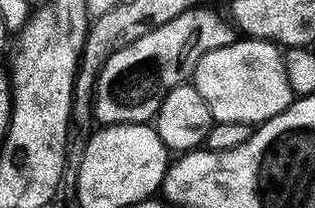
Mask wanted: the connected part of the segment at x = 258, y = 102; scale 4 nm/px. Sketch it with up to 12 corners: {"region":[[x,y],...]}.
{"region":[[238,39],[199,63],[214,122],[260,127],[295,100],[285,53]]}

